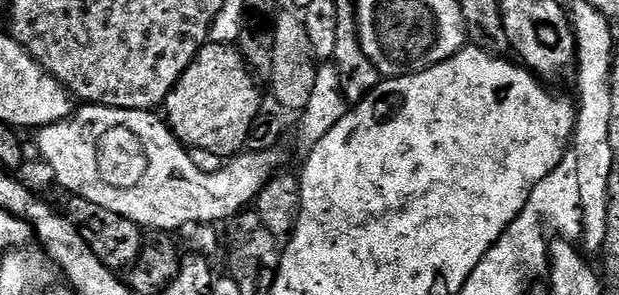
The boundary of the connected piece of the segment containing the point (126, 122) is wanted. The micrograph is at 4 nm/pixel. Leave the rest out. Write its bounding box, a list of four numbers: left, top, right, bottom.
[35,104,280,232]

